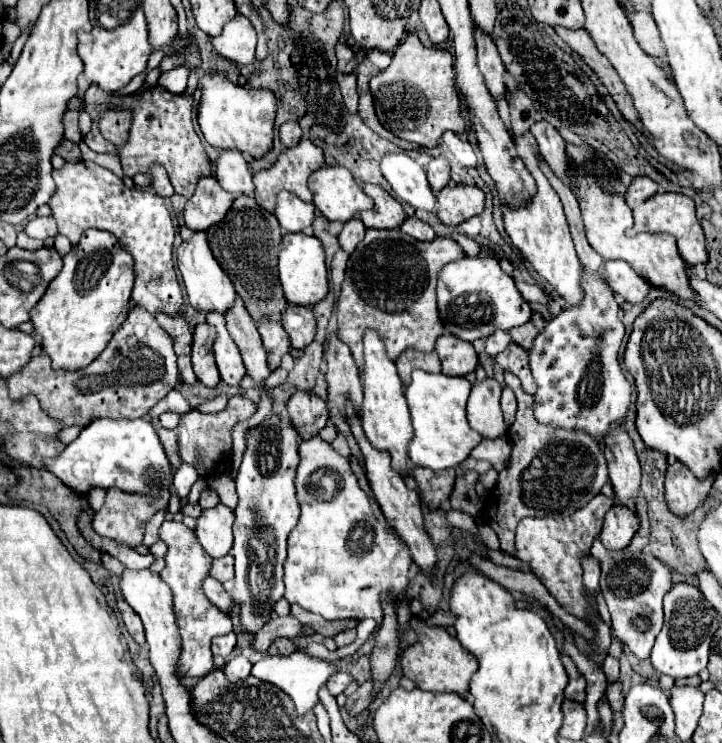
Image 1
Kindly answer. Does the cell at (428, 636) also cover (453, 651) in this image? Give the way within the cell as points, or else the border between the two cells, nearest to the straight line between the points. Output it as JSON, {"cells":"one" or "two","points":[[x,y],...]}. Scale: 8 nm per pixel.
{"cells":"one","points":[[441,644]]}

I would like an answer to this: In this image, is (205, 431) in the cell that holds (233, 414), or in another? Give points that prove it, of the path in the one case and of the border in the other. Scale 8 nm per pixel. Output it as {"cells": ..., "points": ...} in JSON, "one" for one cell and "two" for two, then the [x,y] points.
{"cells":"one","points":[[223,431]]}

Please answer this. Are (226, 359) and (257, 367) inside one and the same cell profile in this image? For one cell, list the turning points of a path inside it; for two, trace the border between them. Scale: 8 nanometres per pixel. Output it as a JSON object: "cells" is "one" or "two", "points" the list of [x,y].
{"cells":"two","points":[[225,317],[227,330],[241,351],[246,373]]}

